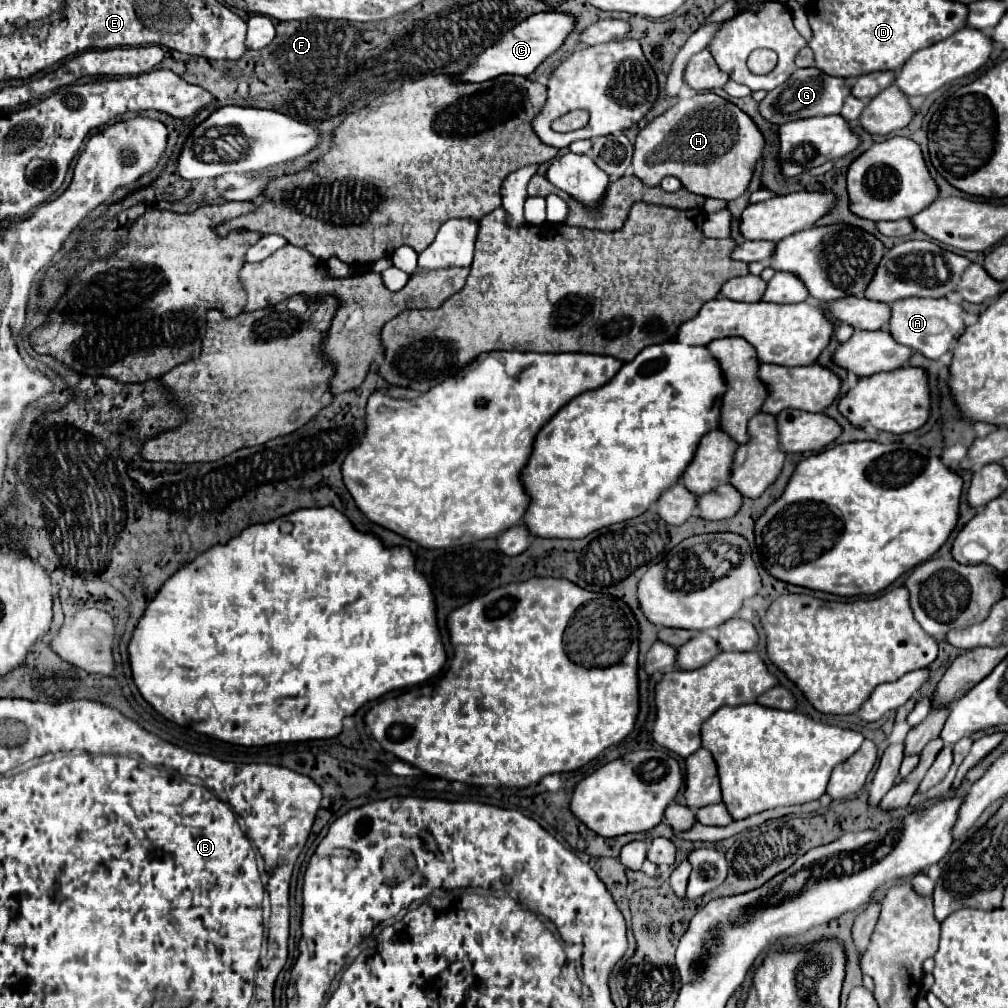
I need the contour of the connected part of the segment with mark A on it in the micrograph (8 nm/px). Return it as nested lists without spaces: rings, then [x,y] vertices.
[[[905,298],[891,304],[887,330],[899,344],[905,344],[913,352],[921,352],[923,356],[937,360],[949,352],[949,344],[965,328],[963,320],[959,318],[961,312],[963,308],[949,302],[947,298]]]

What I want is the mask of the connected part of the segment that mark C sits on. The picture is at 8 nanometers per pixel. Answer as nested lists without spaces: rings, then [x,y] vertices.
[[[541,12],[525,18],[521,24],[513,26],[493,48],[485,48],[485,52],[479,52],[473,56],[469,68],[463,72],[457,72],[451,76],[453,82],[485,82],[493,80],[501,74],[513,74],[513,76],[529,76],[549,54],[553,54],[567,34],[573,28],[573,16],[561,14],[561,12]]]

